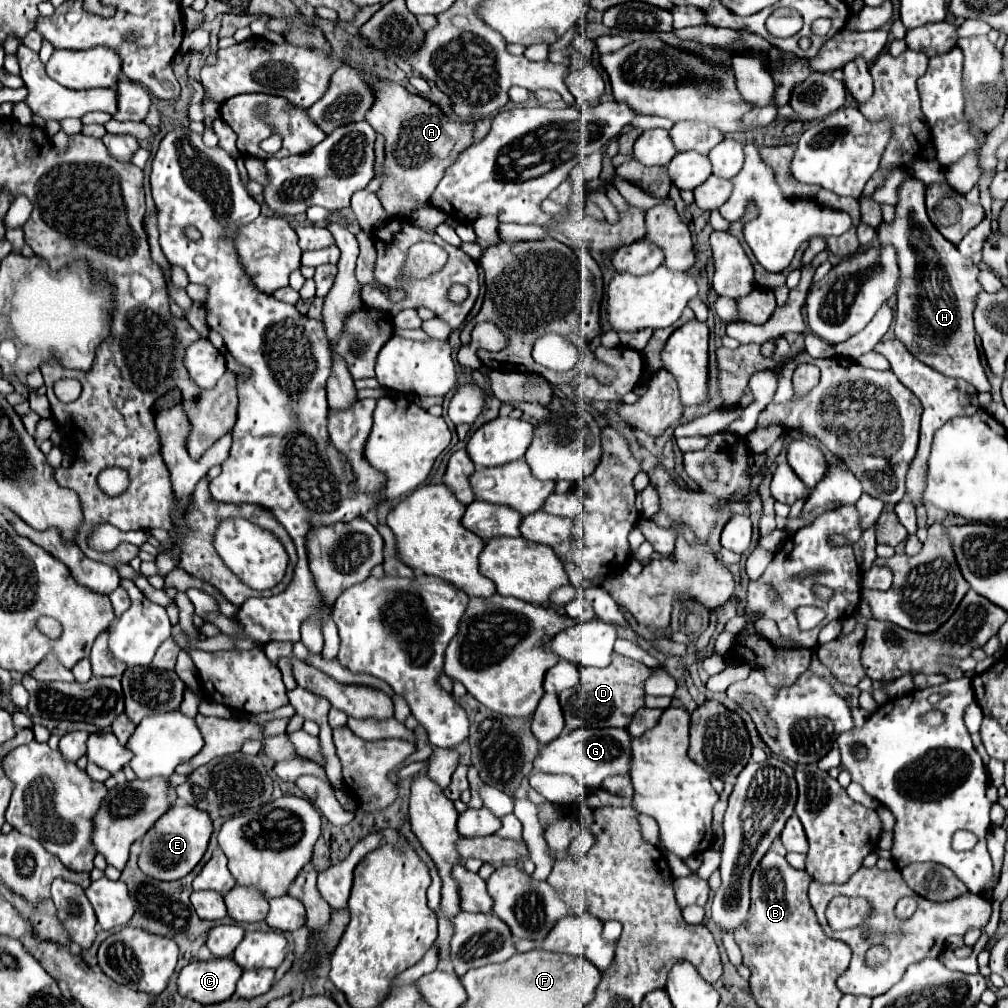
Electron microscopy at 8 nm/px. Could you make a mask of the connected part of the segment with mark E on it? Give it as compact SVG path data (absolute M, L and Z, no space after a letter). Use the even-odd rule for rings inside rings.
M173 805L143 837L141 841L141 855L139 855L139 869L145 871L145 875L159 879L159 881L175 881L185 877L193 871L193 867L201 861L201 857L207 851L209 839L213 833L211 819L205 811L199 811L195 807L179 807Z

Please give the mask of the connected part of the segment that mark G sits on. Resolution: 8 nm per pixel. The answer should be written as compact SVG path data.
M605 727L605 729L575 729L561 733L551 743L543 745L539 757L535 759L535 769L543 773L565 773L577 779L583 787L601 785L609 775L625 775L629 771L631 759L631 737L625 729Z

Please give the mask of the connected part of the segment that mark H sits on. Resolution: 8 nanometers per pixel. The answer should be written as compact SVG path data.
M907 177L905 185L901 185L897 193L895 219L893 223L881 223L877 231L877 239L881 245L893 245L897 253L899 265L899 281L897 281L897 311L895 311L895 337L925 365L937 369L947 377L961 377L969 381L977 391L991 391L987 375L979 361L979 349L975 343L975 325L973 311L977 293L983 289L979 283L979 267L963 257L953 243L949 243L929 221L925 211L925 185L921 179Z

